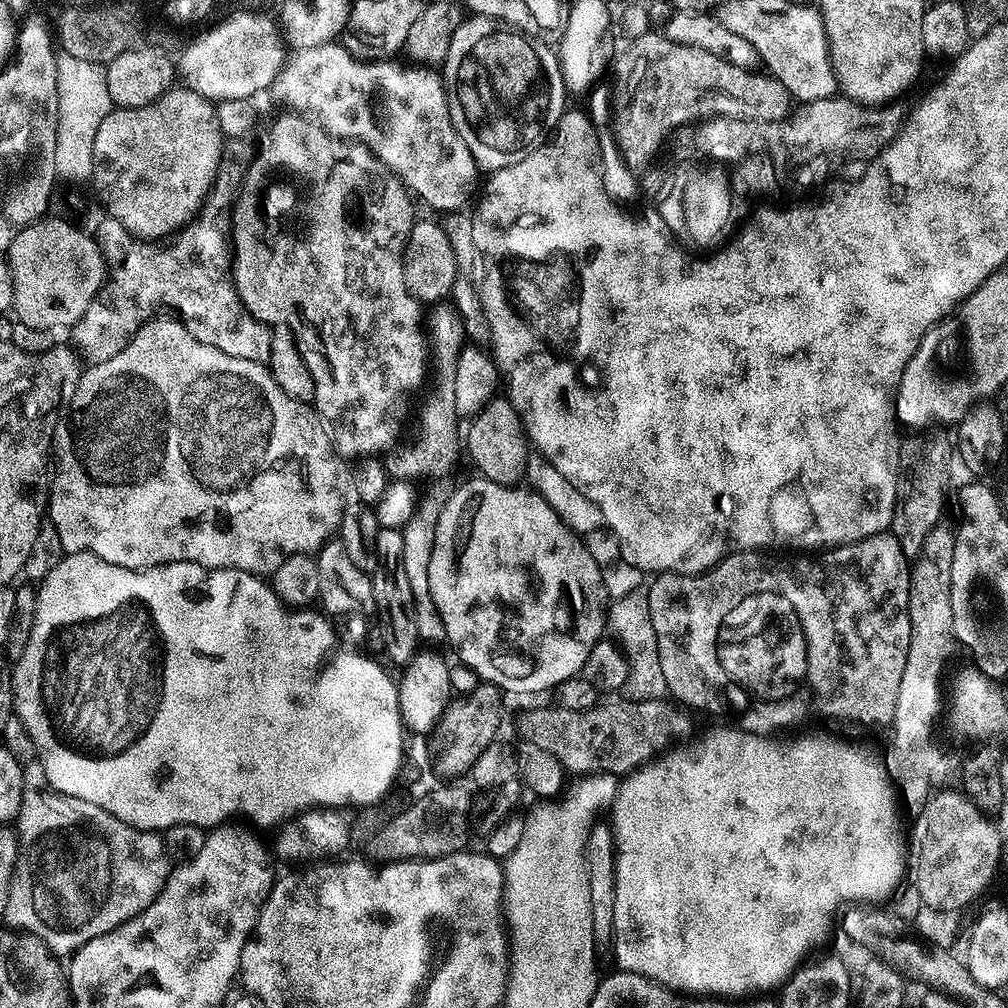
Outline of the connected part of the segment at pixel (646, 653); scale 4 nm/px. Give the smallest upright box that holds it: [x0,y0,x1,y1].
[606,590,668,699]

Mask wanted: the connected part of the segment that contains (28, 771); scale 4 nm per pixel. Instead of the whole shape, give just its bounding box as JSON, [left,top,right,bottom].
[2,762,170,954]

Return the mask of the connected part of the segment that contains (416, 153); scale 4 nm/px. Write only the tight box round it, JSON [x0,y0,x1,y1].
[275,42,478,212]

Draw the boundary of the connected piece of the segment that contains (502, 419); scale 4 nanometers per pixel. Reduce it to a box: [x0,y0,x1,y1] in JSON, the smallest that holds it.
[466,394,530,486]

